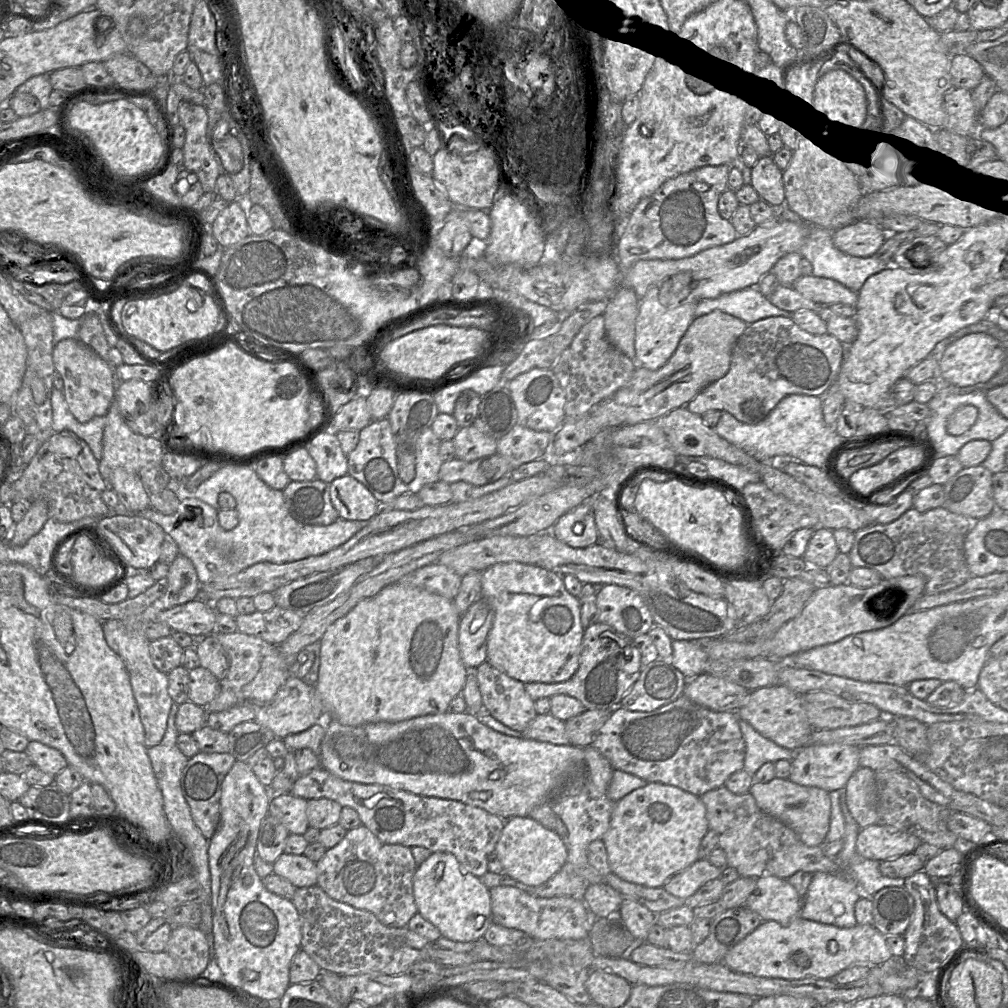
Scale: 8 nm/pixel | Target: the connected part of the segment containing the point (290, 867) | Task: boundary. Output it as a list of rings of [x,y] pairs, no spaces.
[[[283,853],[272,864],[273,873],[285,878],[296,888],[317,885],[316,863],[303,855]]]

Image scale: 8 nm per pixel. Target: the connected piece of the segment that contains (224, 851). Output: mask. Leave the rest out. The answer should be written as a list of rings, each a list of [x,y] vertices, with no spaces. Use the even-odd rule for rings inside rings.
[[[236,760],[231,770],[225,776],[221,785],[220,821],[214,835],[209,840],[208,859],[212,884],[213,957],[221,971],[220,976],[222,977],[223,981],[241,988],[242,990],[250,993],[252,996],[259,997],[268,1000],[271,1003],[277,1004],[290,985],[290,965],[295,954],[301,949],[302,930],[301,919],[294,904],[290,900],[268,891],[263,884],[263,879],[259,877],[254,868],[254,856],[256,855],[258,833],[263,819],[268,815],[271,798],[272,793],[270,790],[261,784],[248,764],[246,762]],[[245,876],[250,876],[252,878],[251,885],[248,886],[243,883],[243,878]]]

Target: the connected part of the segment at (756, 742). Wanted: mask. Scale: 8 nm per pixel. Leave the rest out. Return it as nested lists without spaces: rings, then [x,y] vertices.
[[[739,720],[739,727],[745,741],[743,770],[754,775],[765,763],[779,760],[792,761],[794,752],[784,749],[758,733],[749,723]]]

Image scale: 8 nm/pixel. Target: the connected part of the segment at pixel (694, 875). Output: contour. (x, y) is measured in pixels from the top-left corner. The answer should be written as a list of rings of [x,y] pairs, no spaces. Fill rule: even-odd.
[[[707,859],[697,860],[685,870],[673,875],[663,888],[676,897],[686,899],[707,882],[720,877],[722,869]]]

